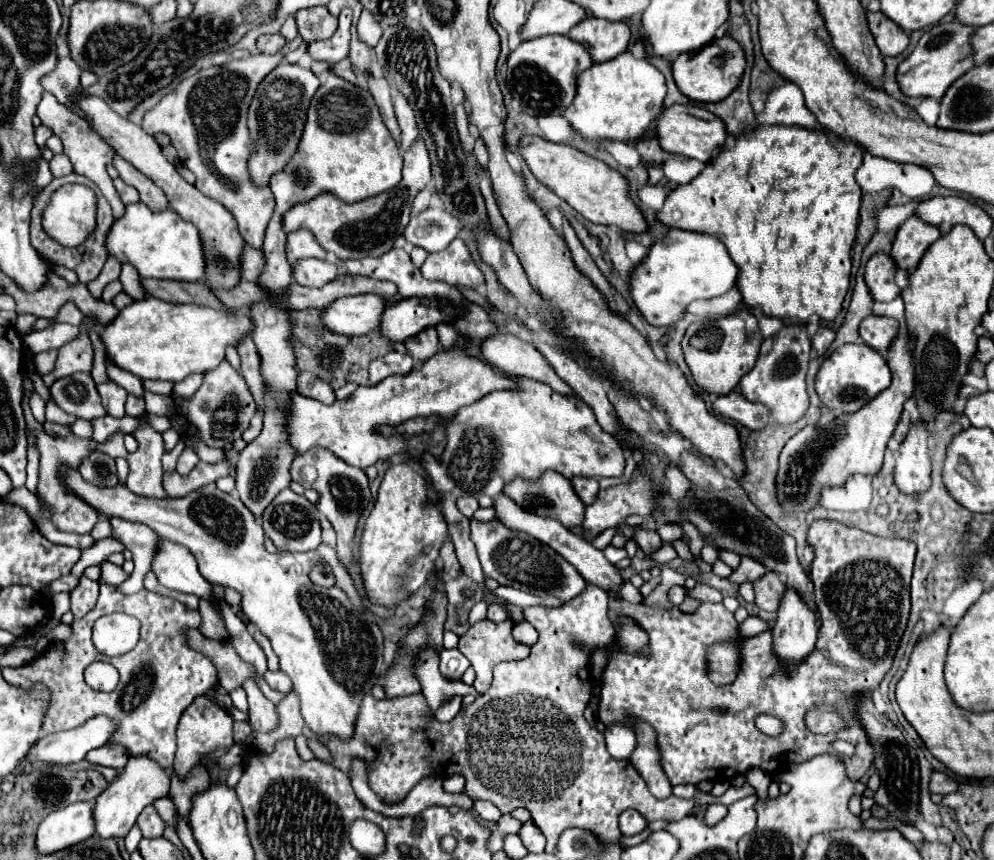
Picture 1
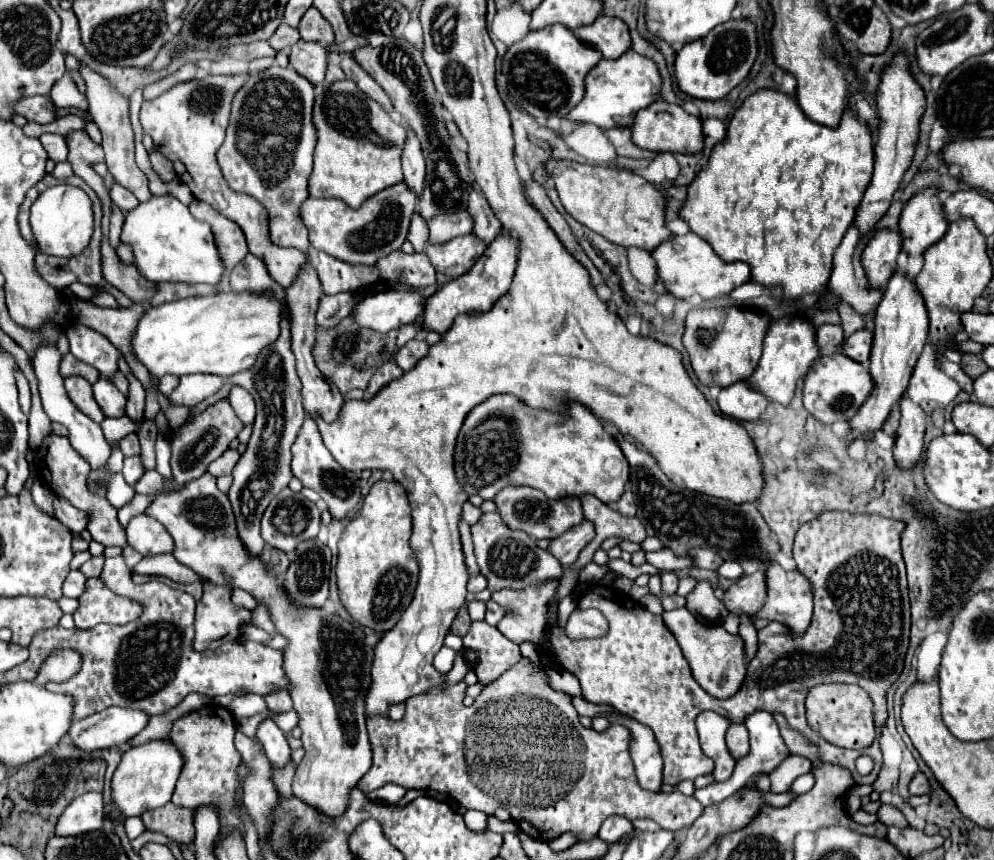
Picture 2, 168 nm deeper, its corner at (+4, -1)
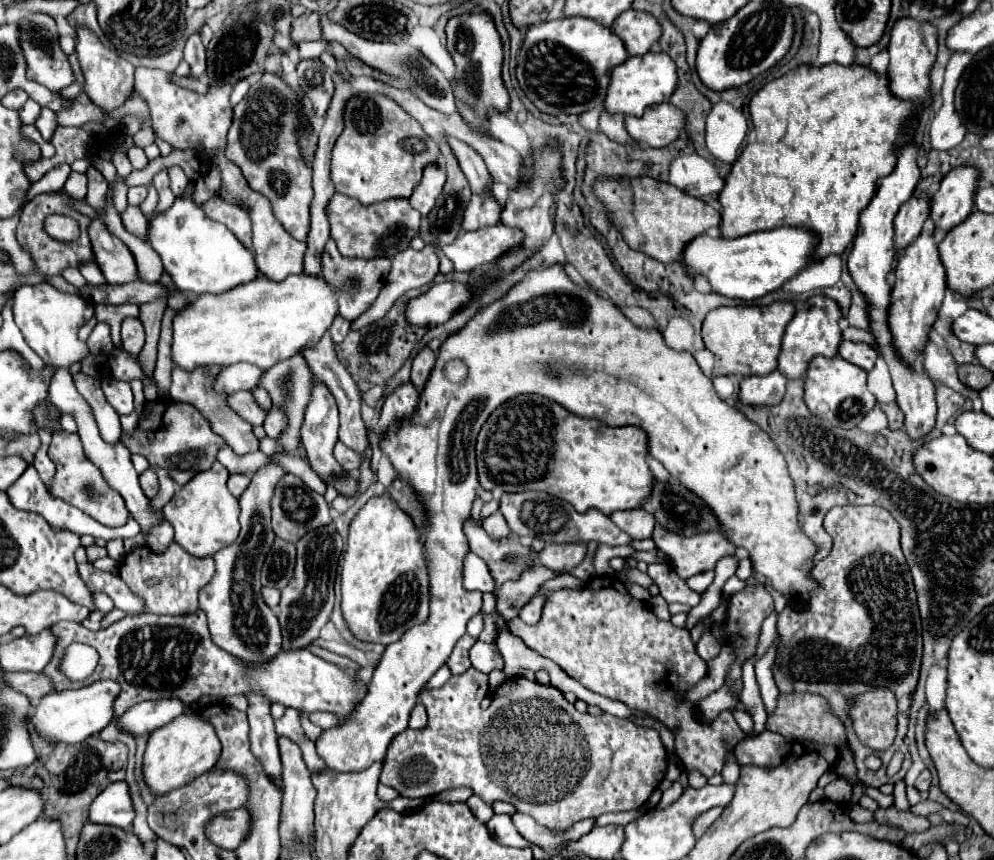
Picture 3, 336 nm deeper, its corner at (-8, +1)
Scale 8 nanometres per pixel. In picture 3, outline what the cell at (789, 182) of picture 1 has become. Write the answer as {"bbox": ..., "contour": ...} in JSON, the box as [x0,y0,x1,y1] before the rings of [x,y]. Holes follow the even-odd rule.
{"bbox":[718,64,914,262],"contour":[[[826,64],[822,68],[800,66],[782,78],[768,82],[752,96],[748,108],[758,140],[742,150],[740,158],[728,172],[722,192],[718,194],[718,202],[722,206],[722,236],[738,238],[780,226],[806,228],[818,238],[812,252],[814,262],[820,262],[830,254],[840,256],[856,238],[858,214],[874,196],[876,180],[888,176],[896,166],[894,142],[900,138],[904,124],[914,114],[914,106],[894,98],[888,90],[888,80],[878,78],[870,68],[858,64]]]}

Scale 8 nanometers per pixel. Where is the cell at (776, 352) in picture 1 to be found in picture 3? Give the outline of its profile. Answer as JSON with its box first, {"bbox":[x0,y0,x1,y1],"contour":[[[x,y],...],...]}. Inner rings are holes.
{"bbox":[778,296,842,378],"contour":[[[812,296],[812,300],[806,300],[804,304],[798,304],[794,318],[788,322],[784,338],[782,338],[782,350],[778,356],[778,370],[790,378],[802,378],[808,370],[808,364],[814,356],[826,356],[832,358],[838,354],[838,346],[842,342],[842,332],[838,328],[838,320],[842,318],[838,304],[828,296]]]}

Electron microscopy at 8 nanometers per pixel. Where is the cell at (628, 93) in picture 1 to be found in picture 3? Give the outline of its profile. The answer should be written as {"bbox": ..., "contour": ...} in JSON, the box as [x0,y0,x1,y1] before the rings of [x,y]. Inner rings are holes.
{"bbox":[604,52,676,116],"contour":[[[648,52],[644,56],[630,56],[626,62],[612,70],[612,78],[608,84],[608,94],[604,98],[604,108],[610,114],[624,116],[640,116],[648,106],[668,102],[676,88],[676,64],[664,52]]]}

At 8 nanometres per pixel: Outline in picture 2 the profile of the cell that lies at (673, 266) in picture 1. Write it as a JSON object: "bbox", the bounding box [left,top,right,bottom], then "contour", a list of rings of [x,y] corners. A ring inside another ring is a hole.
{"bbox":[652,232,750,300],"contour":[[[694,232],[686,236],[672,236],[670,240],[662,242],[652,252],[658,278],[666,282],[666,290],[676,298],[690,298],[692,294],[700,294],[704,300],[712,300],[720,294],[730,294],[734,288],[742,286],[750,280],[750,266],[744,262],[724,262],[706,240],[700,240]]]}

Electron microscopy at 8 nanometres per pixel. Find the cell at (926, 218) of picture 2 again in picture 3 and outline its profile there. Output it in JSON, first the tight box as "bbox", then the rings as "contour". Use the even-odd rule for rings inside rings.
{"bbox":[930,166,978,230],"contour":[[[970,166],[956,168],[942,178],[940,188],[930,198],[930,218],[938,230],[952,230],[972,212],[976,180],[978,170]]]}

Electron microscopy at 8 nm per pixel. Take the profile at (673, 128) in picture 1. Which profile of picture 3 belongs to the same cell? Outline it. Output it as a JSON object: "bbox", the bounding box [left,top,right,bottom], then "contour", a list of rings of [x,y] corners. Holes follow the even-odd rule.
{"bbox":[626,102,686,148],"contour":[[[662,102],[660,106],[652,106],[652,110],[644,110],[640,118],[626,118],[626,130],[638,144],[664,148],[686,132],[686,122],[676,106]]]}

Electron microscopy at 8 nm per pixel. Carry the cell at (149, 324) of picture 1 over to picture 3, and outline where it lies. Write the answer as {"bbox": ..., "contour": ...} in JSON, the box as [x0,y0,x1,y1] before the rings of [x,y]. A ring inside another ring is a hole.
{"bbox":[172,274,338,370],"contour":[[[308,274],[288,276],[282,282],[274,282],[270,278],[256,278],[224,294],[200,294],[174,316],[172,362],[184,370],[196,370],[200,366],[226,368],[238,362],[248,362],[258,366],[260,370],[268,370],[276,362],[302,352],[306,346],[314,346],[330,328],[336,314],[338,314],[336,292],[324,278]]]}

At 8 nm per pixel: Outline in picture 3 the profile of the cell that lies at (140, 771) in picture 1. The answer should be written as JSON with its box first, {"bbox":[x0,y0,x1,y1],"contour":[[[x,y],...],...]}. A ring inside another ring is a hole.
{"bbox":[142,714,222,796],"contour":[[[182,714],[180,718],[174,718],[170,724],[150,734],[144,752],[144,764],[142,764],[144,782],[154,796],[168,794],[168,790],[186,786],[188,782],[208,772],[216,764],[220,756],[220,748],[222,748],[220,740],[208,722],[200,720],[198,714],[190,714],[190,716]]]}

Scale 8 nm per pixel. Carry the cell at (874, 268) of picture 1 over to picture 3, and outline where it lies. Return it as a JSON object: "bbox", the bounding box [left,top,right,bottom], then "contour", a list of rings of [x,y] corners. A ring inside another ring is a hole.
{"bbox":[894,196,928,254],"contour":[[[912,196],[894,218],[894,246],[902,254],[920,234],[928,218],[928,196]]]}

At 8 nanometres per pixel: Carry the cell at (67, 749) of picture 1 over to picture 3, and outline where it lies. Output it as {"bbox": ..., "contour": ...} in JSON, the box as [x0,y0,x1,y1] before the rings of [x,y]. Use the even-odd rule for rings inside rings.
{"bbox":[112,700,184,736],"contour":[[[154,700],[130,706],[122,716],[114,716],[112,720],[122,732],[128,732],[132,736],[142,736],[172,722],[182,712],[184,704],[180,700]]]}

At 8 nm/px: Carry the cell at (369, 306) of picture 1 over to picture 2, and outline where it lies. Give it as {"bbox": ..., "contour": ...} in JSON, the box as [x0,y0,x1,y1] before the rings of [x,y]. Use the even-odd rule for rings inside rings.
{"bbox":[354,290,424,332],"contour":[[[386,290],[360,300],[354,308],[354,320],[362,328],[376,332],[398,330],[402,324],[414,324],[424,314],[424,298],[416,290]]]}

